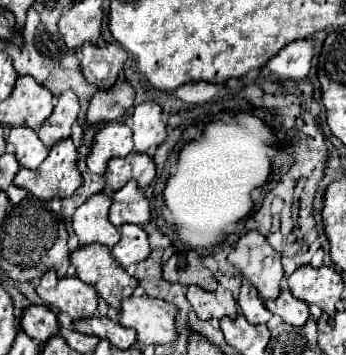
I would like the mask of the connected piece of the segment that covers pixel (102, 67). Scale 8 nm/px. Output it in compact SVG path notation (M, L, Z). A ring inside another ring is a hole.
M118 45L80 47L80 69L90 85L98 89L110 89L118 79L126 61L126 51Z

